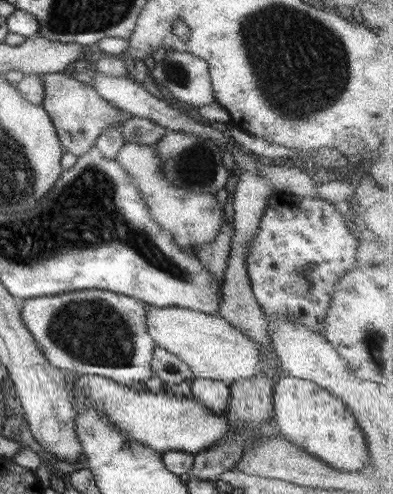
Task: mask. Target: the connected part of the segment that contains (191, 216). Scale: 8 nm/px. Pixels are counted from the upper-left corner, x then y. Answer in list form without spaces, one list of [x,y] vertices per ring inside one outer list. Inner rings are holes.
[[[124,143],[115,154],[114,160],[121,165],[131,176],[132,184],[141,192],[143,201],[147,204],[151,217],[174,239],[174,242],[187,251],[195,251],[198,245],[210,242],[217,235],[220,228],[220,219],[223,218],[222,206],[214,198],[213,193],[187,193],[184,189],[173,189],[173,186],[160,173],[159,160],[154,145],[141,145],[140,143]]]

